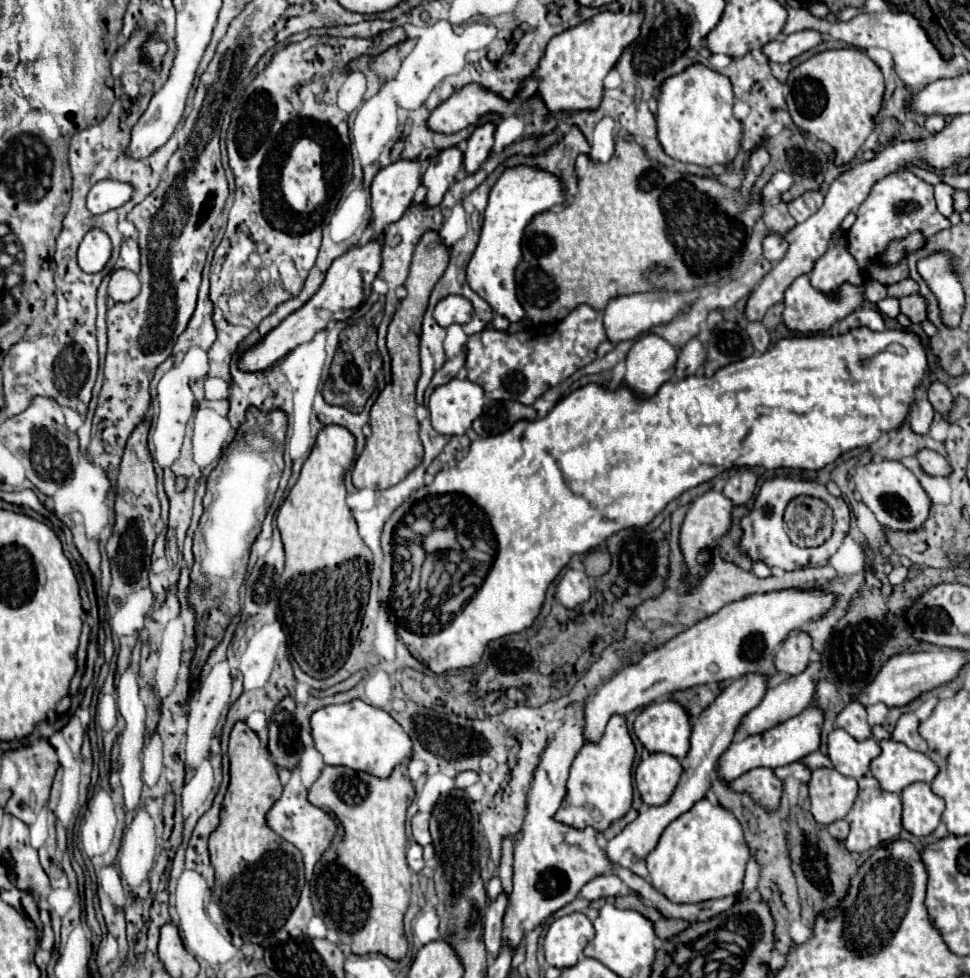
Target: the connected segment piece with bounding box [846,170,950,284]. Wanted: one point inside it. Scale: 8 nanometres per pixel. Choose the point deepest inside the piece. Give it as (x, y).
(901, 203)

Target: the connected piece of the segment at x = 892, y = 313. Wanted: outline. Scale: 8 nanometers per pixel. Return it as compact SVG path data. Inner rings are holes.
M884 298L878 302L878 310L888 316L888 318L896 318L900 314L900 308L898 308L898 300L896 298Z

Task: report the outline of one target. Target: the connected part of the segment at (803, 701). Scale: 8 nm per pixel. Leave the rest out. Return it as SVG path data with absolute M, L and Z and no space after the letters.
M812 662L806 672L790 676L778 686L770 686L762 702L744 716L742 728L748 734L760 734L792 716L798 716L810 702L814 694L814 682L810 676L820 670L820 662Z

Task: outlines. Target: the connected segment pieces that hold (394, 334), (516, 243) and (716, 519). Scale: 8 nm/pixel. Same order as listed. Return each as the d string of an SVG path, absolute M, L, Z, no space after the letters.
M426 232L416 250L410 264L410 274L406 280L408 296L400 302L400 308L396 310L390 326L388 326L388 352L392 358L392 382L380 392L380 398L370 410L370 428L372 436L368 438L364 452L358 456L354 470L352 470L352 484L372 490L386 490L390 486L396 486L402 482L410 470L414 470L424 456L422 442L418 438L418 420L414 416L416 408L416 382L420 376L420 360L418 360L418 342L420 342L420 326L422 316L428 308L430 292L444 274L450 260L450 252L440 240L436 232Z
M528 166L504 170L504 174L490 192L480 242L466 268L466 278L470 288L476 294L480 294L494 308L494 312L508 318L510 322L520 322L524 318L524 308L516 300L516 284L514 284L514 270L522 260L520 240L524 228L536 214L560 206L562 202L564 202L562 182L554 174L540 172Z
M708 490L706 494L698 496L692 504L690 504L690 510L684 518L684 524L682 524L682 532L680 532L680 548L682 548L682 554L684 554L684 560L686 564L690 566L690 580L698 582L704 572L702 572L702 566L696 562L696 556L702 548L706 546L712 546L716 538L724 536L730 528L730 512L732 512L732 502L718 490Z

